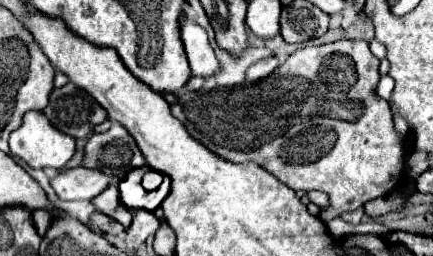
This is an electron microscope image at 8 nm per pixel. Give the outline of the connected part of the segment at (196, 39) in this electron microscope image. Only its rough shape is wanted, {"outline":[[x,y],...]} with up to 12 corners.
{"outline":[[188,19],[180,31],[192,75],[220,71],[206,31]]}

